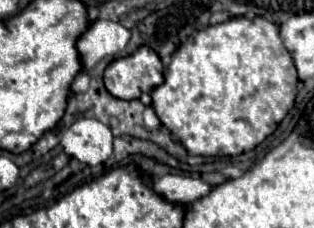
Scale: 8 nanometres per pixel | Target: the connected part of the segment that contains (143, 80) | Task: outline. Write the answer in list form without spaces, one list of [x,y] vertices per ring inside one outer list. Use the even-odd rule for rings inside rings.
[[[141,46],[137,48],[133,54],[125,56],[125,58],[117,58],[113,60],[107,68],[105,68],[105,88],[121,100],[135,100],[139,98],[143,92],[151,92],[155,86],[159,86],[163,82],[163,64],[157,56],[157,52],[149,46]]]

